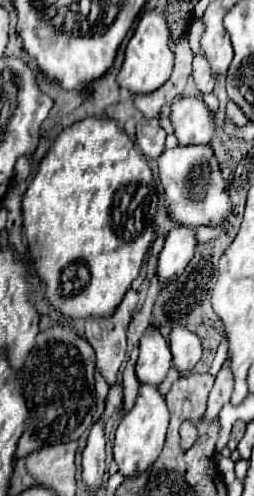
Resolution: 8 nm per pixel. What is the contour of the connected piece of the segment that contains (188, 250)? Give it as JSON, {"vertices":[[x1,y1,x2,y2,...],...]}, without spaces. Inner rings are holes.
{"vertices":[[178,225,170,229,164,247,158,255,158,267,156,267,156,275,162,287,166,287,174,277,180,277,184,273,186,265,194,255,194,247,196,247,196,237,192,227]]}

